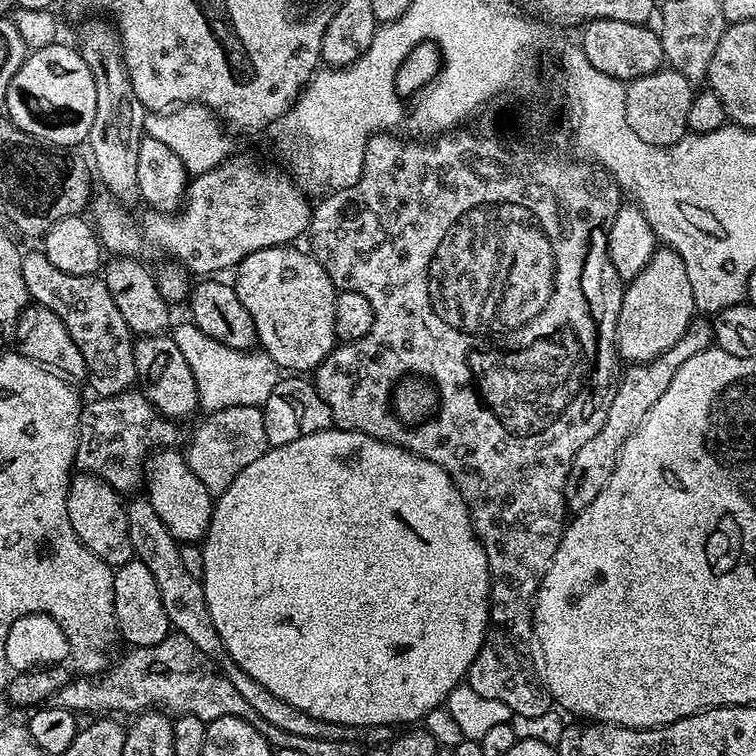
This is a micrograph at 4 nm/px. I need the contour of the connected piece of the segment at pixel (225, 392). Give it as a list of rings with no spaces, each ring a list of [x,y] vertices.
[[[199,331],[193,336],[177,335],[175,341],[186,362],[190,362],[194,382],[200,391],[200,404],[206,406],[208,412],[217,412],[230,406],[263,406],[266,398],[270,398],[270,390],[274,390],[274,386],[282,379],[281,369],[277,368],[276,363],[263,350],[231,348]]]

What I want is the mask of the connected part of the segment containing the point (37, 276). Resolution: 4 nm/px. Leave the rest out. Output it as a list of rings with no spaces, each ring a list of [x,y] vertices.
[[[42,250],[25,251],[22,255],[22,278],[26,281],[26,290],[35,303],[46,306],[62,318],[74,346],[82,350],[88,367],[87,387],[93,388],[97,397],[116,396],[127,392],[137,383],[134,366],[134,334],[126,326],[126,318],[114,306],[110,290],[106,290],[99,275],[79,276],[66,274],[56,266],[50,266],[50,260]]]

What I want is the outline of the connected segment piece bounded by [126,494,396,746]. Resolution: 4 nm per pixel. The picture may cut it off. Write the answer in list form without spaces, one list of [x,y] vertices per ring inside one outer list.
[[[144,494],[133,495],[127,501],[126,507],[128,509],[126,514],[128,541],[132,547],[133,557],[140,560],[142,566],[150,569],[154,583],[158,585],[158,594],[162,594],[162,606],[166,609],[169,625],[179,635],[190,638],[190,642],[194,642],[194,646],[198,646],[198,650],[202,650],[202,654],[206,654],[210,659],[216,661],[224,676],[230,678],[230,682],[234,682],[234,690],[238,690],[238,694],[242,694],[242,699],[262,718],[265,718],[266,722],[273,723],[274,726],[281,727],[290,734],[306,738],[362,741],[363,743],[381,744],[381,746],[391,743],[396,734],[391,725],[379,724],[362,729],[349,724],[326,722],[325,719],[314,718],[313,715],[306,714],[306,710],[298,710],[294,706],[290,706],[290,702],[282,702],[282,698],[278,698],[278,694],[270,694],[270,690],[266,690],[266,686],[262,686],[262,682],[254,682],[254,678],[250,678],[250,674],[246,674],[246,670],[242,670],[229,658],[218,630],[214,630],[214,622],[210,618],[210,610],[206,606],[203,583],[195,577],[189,561],[184,561],[184,556],[180,553],[181,545],[172,537],[170,530],[166,530],[162,518],[158,518],[158,510],[154,510],[154,506]]]

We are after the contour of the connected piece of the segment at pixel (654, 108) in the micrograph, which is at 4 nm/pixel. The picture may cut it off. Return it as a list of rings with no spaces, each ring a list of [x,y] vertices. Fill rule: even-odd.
[[[661,70],[633,80],[626,88],[626,122],[630,122],[630,130],[634,130],[642,142],[650,142],[650,146],[669,148],[679,144],[689,135],[688,115],[693,95],[694,84],[673,70]]]

